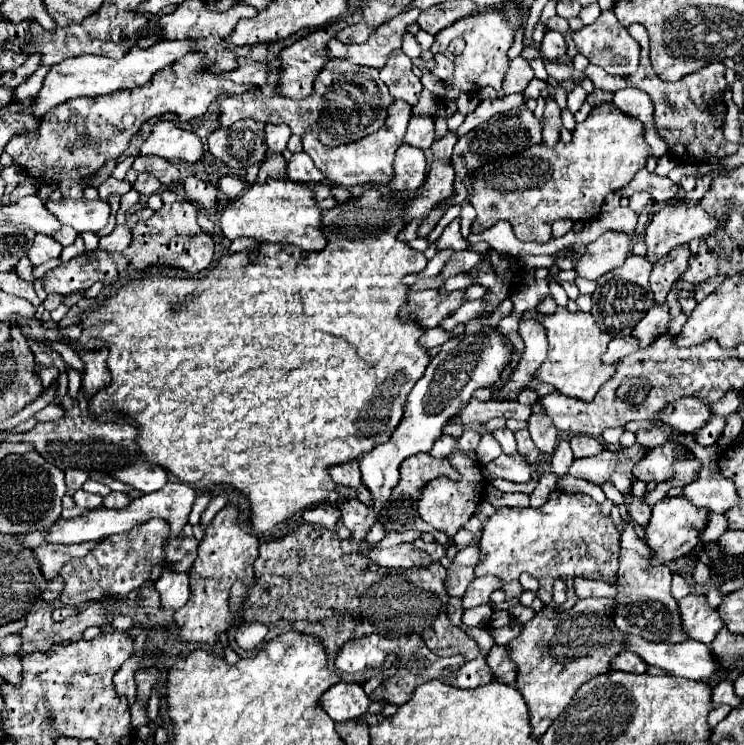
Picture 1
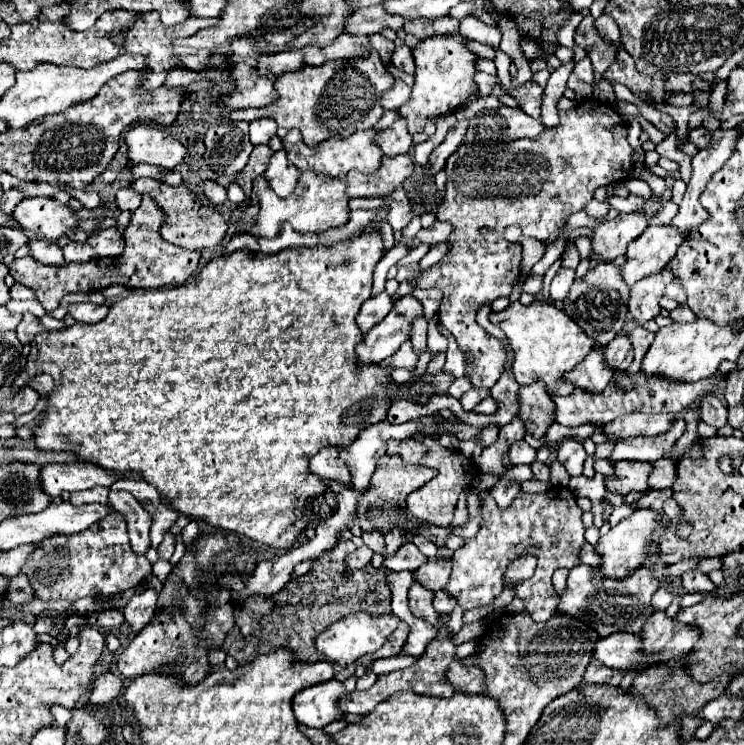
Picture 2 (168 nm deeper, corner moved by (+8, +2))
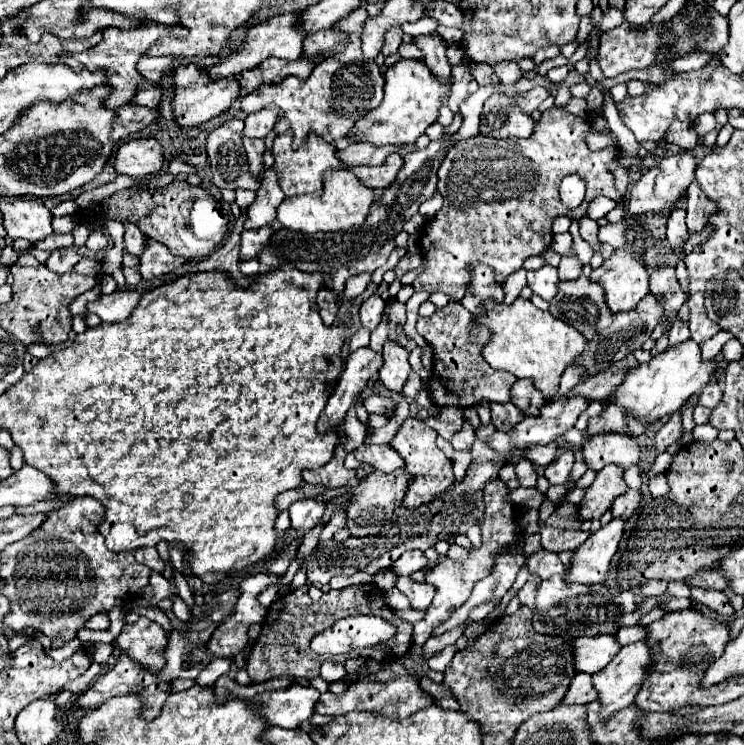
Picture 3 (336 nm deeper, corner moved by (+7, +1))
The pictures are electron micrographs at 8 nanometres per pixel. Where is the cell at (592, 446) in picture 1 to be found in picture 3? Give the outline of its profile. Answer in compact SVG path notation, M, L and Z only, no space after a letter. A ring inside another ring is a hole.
M565 449L553 463L547 465L547 469L545 469L545 477L549 479L551 485L555 485L555 483L567 483L569 477L571 477L573 463L575 463L573 449Z

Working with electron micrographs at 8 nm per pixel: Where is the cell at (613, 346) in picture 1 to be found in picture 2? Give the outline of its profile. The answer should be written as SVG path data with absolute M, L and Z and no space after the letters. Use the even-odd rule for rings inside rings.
M592 350L586 360L582 360L574 370L564 374L566 382L572 382L576 390L584 390L588 394L600 394L610 382L610 370L602 370L602 354L604 350Z

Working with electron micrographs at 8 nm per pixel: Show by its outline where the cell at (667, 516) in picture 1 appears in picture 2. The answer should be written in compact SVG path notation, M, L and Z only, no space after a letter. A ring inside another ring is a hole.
M640 508L640 510L634 510L632 516L620 520L616 526L612 526L608 534L600 536L600 540L594 546L594 552L602 558L602 562L598 564L600 576L604 576L604 578L624 578L624 574L634 572L646 558L646 552L650 548L650 536L662 524L658 518L660 518L658 512L654 512L650 508Z

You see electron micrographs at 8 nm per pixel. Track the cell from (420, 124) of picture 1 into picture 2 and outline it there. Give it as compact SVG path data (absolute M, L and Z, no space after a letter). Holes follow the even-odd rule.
M398 118L390 128L378 132L374 138L374 144L388 158L398 154L408 154L412 150L412 136L406 130L406 120Z

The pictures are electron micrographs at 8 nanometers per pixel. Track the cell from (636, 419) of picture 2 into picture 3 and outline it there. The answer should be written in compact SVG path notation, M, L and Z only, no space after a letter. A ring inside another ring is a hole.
M595 435L583 445L583 457L589 469L603 469L603 465L615 463L621 467L631 467L639 461L641 447L631 435Z

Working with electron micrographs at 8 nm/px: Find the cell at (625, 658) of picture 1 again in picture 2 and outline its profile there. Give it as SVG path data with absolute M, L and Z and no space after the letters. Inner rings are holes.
M590 660L586 672L584 672L584 678L582 682L584 684L606 684L606 686L618 686L618 680L622 676L618 674L618 670L612 670L612 668L606 668L594 660Z

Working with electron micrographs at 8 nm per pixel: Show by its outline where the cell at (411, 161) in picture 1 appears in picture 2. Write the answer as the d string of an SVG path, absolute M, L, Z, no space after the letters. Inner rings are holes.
M400 154L394 158L382 158L380 168L368 176L362 172L350 172L344 178L348 180L350 198L376 198L392 194L406 178L414 172L414 162L410 154Z

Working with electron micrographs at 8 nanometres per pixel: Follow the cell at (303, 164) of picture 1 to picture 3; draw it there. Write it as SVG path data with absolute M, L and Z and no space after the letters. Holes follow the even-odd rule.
M269 167L265 171L265 177L261 179L255 201L249 205L245 229L259 229L263 225L271 225L275 221L275 211L283 199L285 195L279 187L279 175L275 175L275 167Z

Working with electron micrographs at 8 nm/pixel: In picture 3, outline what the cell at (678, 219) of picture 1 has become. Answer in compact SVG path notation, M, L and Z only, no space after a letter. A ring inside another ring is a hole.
M637 239L633 245L625 245L613 251L609 259L603 261L601 267L593 269L589 275L593 281L599 281L605 287L607 293L607 305L613 313L619 311L631 311L635 305L649 293L649 275L647 275L647 263L645 263L645 241Z

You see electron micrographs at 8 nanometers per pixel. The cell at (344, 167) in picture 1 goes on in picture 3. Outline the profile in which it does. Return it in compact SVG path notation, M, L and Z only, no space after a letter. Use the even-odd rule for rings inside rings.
M287 133L277 135L273 143L273 155L275 155L275 167L281 173L281 187L287 197L293 195L305 195L305 193L317 193L317 179L323 177L323 171L327 169L349 169L345 163L339 163L339 157L335 155L335 145L323 141L317 135L311 135L297 151L291 149L291 137Z

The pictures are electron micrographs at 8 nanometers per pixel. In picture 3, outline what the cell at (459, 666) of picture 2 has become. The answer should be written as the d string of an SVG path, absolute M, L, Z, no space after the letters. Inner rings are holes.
M423 677L421 687L425 687L425 691L435 697L435 703L439 707L443 707L443 709L459 709L459 701L453 697L451 689L443 681L441 683L435 683L429 677Z

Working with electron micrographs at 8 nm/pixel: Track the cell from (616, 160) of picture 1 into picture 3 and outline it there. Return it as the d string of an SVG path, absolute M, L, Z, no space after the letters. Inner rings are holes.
M551 107L543 111L543 117L535 125L535 133L529 139L491 139L477 135L471 139L463 139L455 147L451 147L439 167L437 185L437 191L443 195L445 203L443 209L421 227L421 253L427 259L427 269L413 281L413 289L425 293L441 291L453 301L461 301L467 293L467 287L471 285L471 263L485 263L493 267L495 281L503 287L505 279L511 273L519 271L527 257L543 253L549 247L553 239L551 223L555 217L565 215L573 221L579 221L585 215L589 201L597 195L619 201L621 195L617 193L613 173L609 171L609 163L617 161L619 149L617 145L611 145L601 151L591 151L585 143L591 131L591 117L577 117L571 115L567 109ZM571 173L579 175L587 185L587 195L575 211L565 209L559 199L559 183L565 175Z

